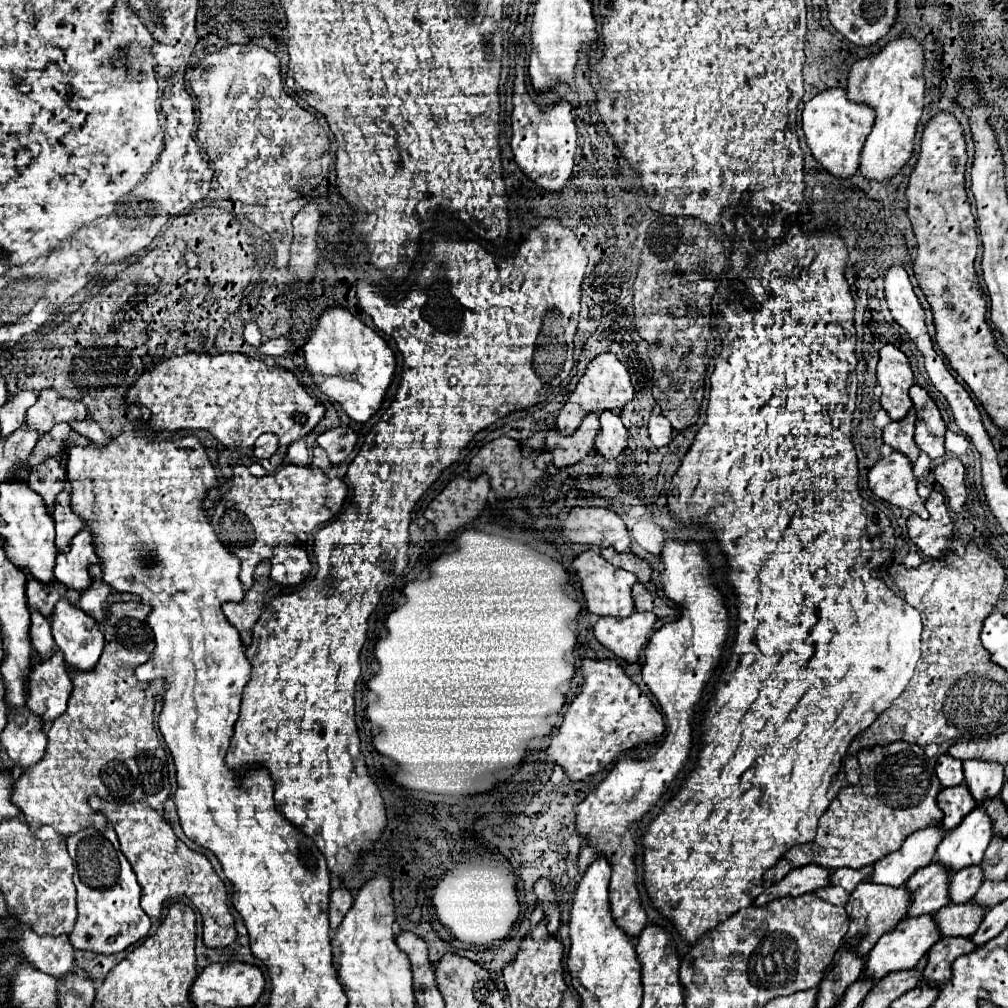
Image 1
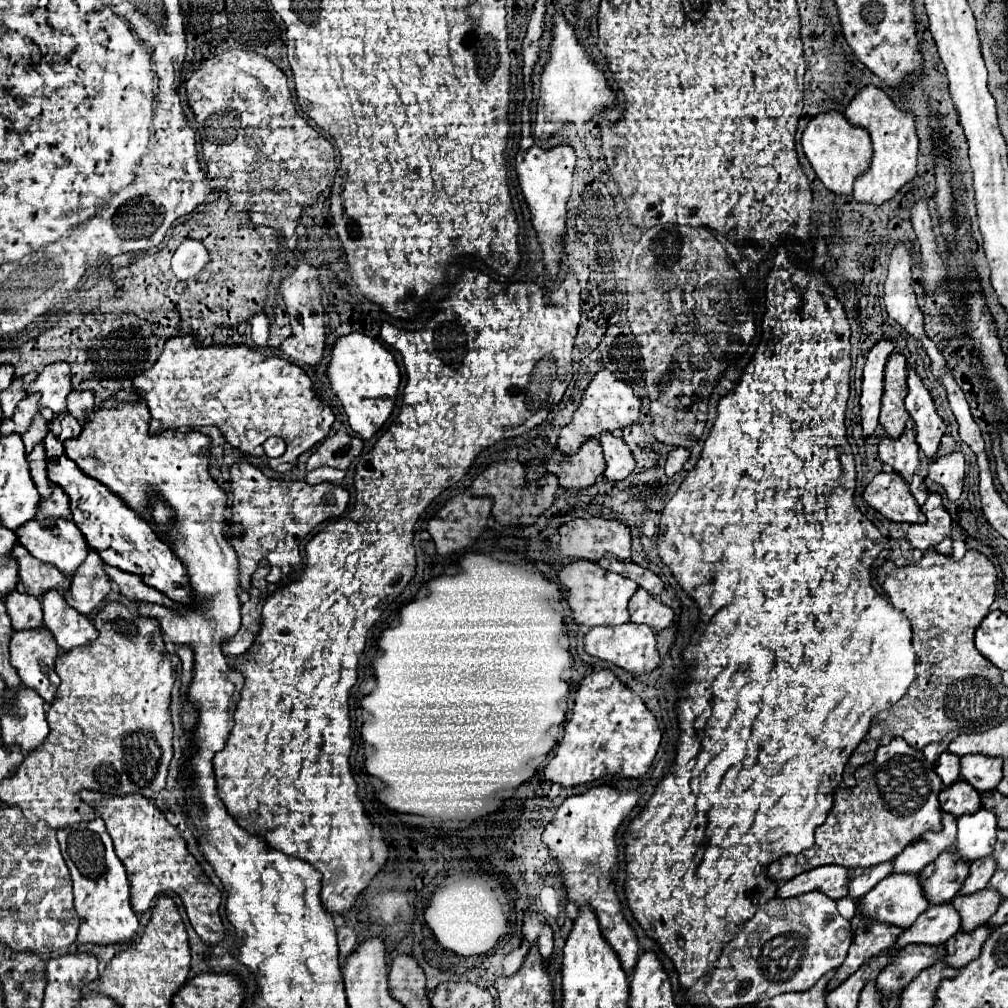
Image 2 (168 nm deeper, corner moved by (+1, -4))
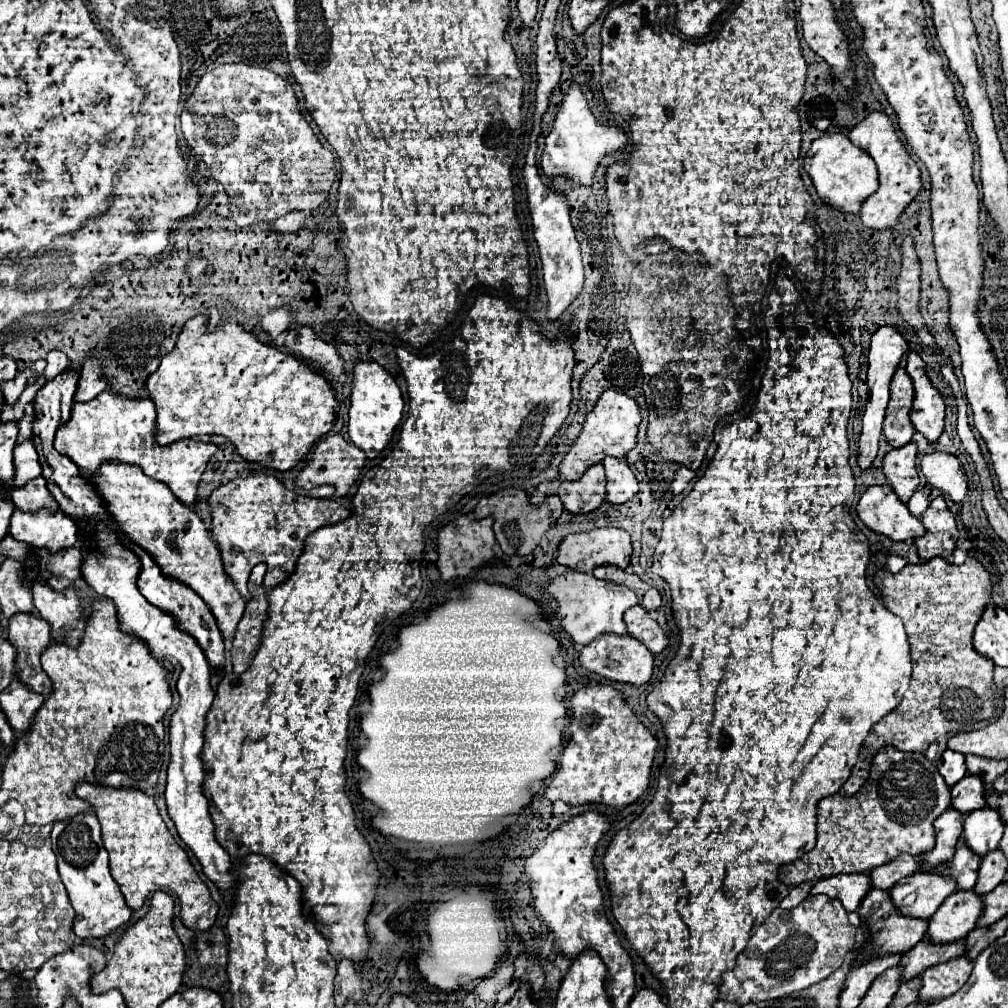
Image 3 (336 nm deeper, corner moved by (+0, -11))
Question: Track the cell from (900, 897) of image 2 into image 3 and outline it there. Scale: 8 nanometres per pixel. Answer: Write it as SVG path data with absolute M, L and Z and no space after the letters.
M916 872L896 882L888 890L888 894L894 908L902 916L928 920L940 908L944 898L948 898L948 894L952 894L954 890L956 882L950 876L946 878L942 874Z

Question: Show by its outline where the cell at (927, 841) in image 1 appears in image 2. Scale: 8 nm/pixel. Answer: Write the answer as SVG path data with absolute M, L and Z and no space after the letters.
M945 815L945 827L939 833L923 833L915 843L907 845L901 855L895 857L895 873L921 873L921 869L935 861L939 853L951 849L957 835L957 819Z

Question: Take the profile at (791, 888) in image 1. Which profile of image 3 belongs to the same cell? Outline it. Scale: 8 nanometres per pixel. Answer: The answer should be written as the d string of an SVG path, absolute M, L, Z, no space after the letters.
M836 874L832 878L818 880L810 894L826 894L842 902L846 912L856 912L864 894L870 890L868 874Z

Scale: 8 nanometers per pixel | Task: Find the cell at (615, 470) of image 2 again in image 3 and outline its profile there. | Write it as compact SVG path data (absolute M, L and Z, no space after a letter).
M604 458L606 468L606 480L608 480L608 492L606 500L612 504L622 504L630 500L638 492L638 480L630 466L620 458Z

